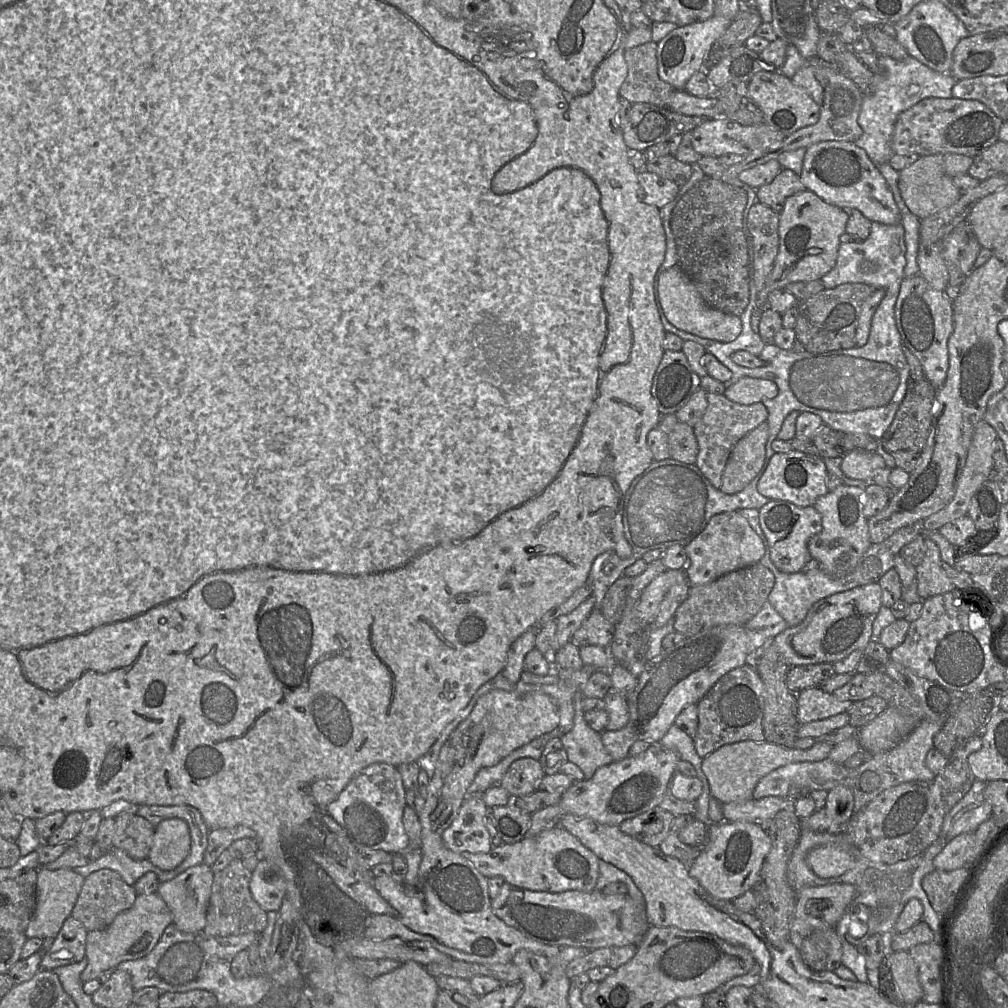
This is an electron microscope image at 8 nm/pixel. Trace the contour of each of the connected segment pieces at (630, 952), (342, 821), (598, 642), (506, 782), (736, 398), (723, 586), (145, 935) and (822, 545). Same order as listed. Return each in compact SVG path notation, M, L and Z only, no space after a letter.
M637 945L623 947L603 947L589 951L585 956L572 960L565 973L572 980L581 973L597 967L610 967L613 970L631 960L636 953Z
M374 763L351 779L337 798L327 806L326 813L343 828L358 853L382 850L404 854L411 848L403 825L406 805L405 788L398 769L390 764Z
M595 608L574 633L571 642L578 647L593 645L608 648L614 634L615 625L604 617L600 609Z
M521 758L511 764L499 786L513 798L535 792L540 781L546 776L539 760Z
M743 377L727 388L724 395L736 403L750 405L765 399L773 399L778 392L778 386L771 380Z
M760 562L727 573L699 586L690 586L688 597L677 608L673 629L685 637L720 625L745 625L762 608L774 586L774 575Z
M157 893L138 894L132 907L117 915L108 927L88 932L85 952L88 964L81 973L81 981L84 984L107 970L114 970L123 961L146 956L155 947L166 927L172 923L173 915Z
M841 484L817 498L813 507L821 515L822 530L808 542L811 558L816 559L820 569L831 578L843 578L855 569L871 545L868 519L863 514L863 489Z

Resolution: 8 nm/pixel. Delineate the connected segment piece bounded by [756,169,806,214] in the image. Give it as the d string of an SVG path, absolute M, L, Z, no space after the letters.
M782 169L771 183L756 189L757 202L780 214L786 199L805 189L805 185L795 172L790 169Z

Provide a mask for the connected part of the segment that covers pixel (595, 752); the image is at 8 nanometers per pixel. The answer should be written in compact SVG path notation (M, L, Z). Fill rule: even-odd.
M578 691L574 697L574 725L570 732L561 737L567 752L568 762L578 766L585 780L593 777L596 770L614 760L601 740L601 733L591 729L585 721L583 695Z

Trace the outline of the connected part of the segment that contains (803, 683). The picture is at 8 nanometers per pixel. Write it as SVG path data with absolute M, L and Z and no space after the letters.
M817 663L793 666L786 675L786 687L794 694L800 691L817 686L835 675L833 663Z

